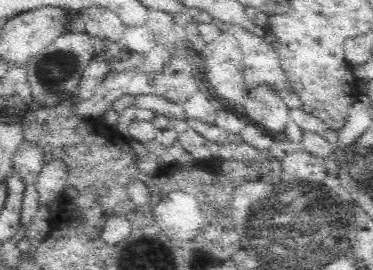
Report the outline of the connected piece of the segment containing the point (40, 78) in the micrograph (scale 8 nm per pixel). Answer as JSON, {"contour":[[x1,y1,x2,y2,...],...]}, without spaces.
{"contour":[[67,31,57,36,43,51,37,52,26,64,33,101,36,100,35,103,38,105,53,107,56,102,63,99,64,95,71,95,79,91,84,69,93,59,94,54,102,49,103,45,87,31]]}

